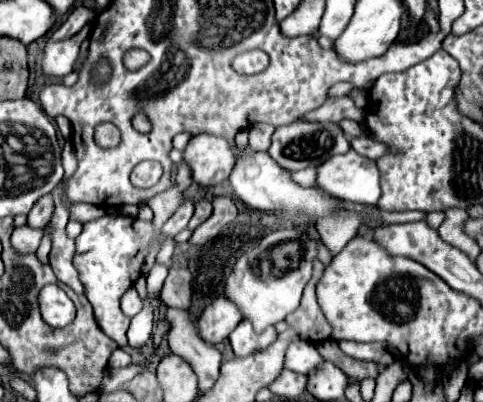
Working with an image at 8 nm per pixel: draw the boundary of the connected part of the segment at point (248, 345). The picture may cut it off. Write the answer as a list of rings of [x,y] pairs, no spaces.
[[[242,321],[230,333],[230,345],[232,345],[236,357],[246,357],[246,355],[252,355],[260,349],[266,349],[268,345],[272,345],[272,341],[276,341],[276,329],[274,327],[268,327],[266,331],[256,333],[250,321]]]

